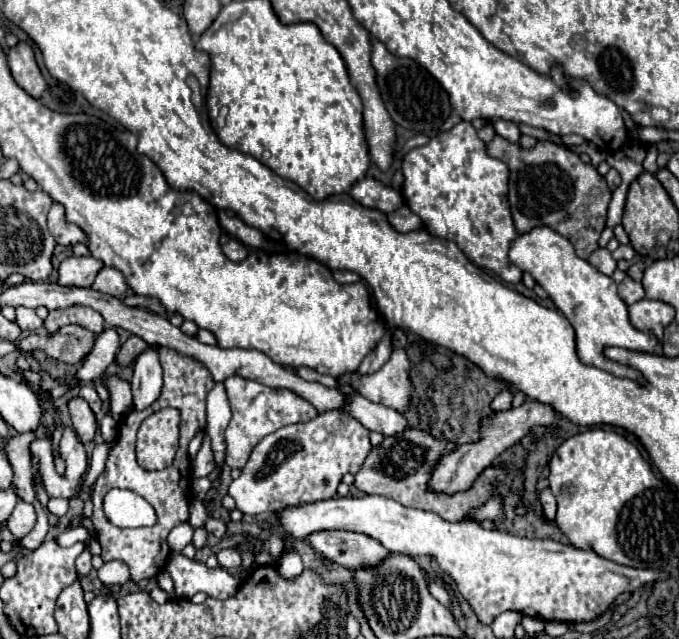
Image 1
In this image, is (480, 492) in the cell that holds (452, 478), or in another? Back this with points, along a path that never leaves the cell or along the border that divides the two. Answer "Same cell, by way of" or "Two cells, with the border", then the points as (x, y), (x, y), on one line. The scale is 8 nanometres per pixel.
Two cells, with the border (440, 494), (455, 495), (456, 493), (468, 491), (482, 474), (482, 471)

